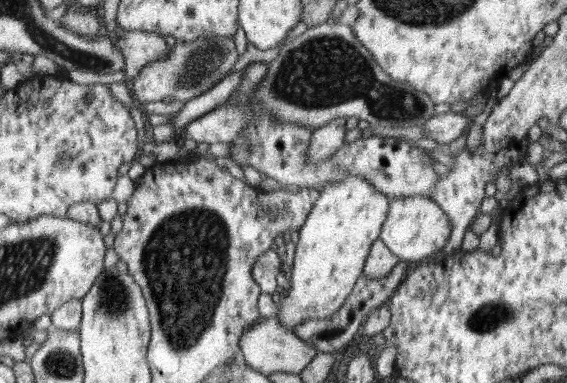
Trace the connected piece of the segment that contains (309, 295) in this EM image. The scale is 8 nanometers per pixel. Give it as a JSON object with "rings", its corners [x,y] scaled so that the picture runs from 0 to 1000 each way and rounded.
{"rings":[[[631,457],[582,478],[564,493],[564,504],[557,538],[526,603],[511,749],[496,765],[494,802],[485,822],[490,843],[515,867],[536,838],[589,822],[607,796],[642,710],[644,681],[658,634],[672,614],[691,527],[688,514],[660,493],[653,473]]]}

